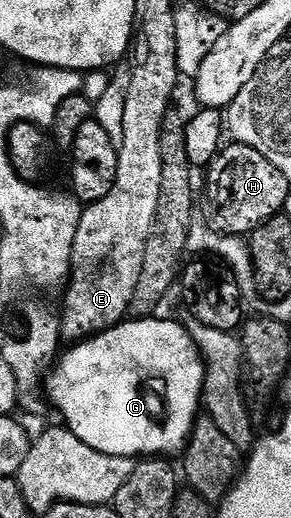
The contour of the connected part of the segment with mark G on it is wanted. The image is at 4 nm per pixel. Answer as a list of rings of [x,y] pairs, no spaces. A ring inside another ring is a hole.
[[[131,317],[119,322],[107,331],[68,346],[68,351],[64,350],[50,368],[51,376],[45,379],[46,398],[56,412],[63,414],[67,430],[81,437],[85,445],[126,459],[171,457],[174,451],[184,450],[201,415],[203,355],[182,322],[159,318]]]

